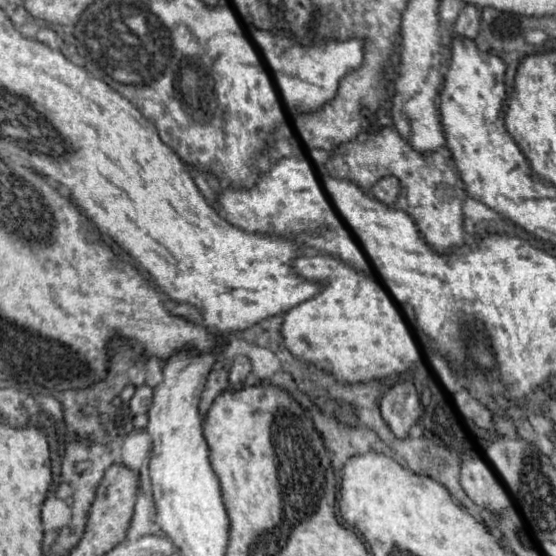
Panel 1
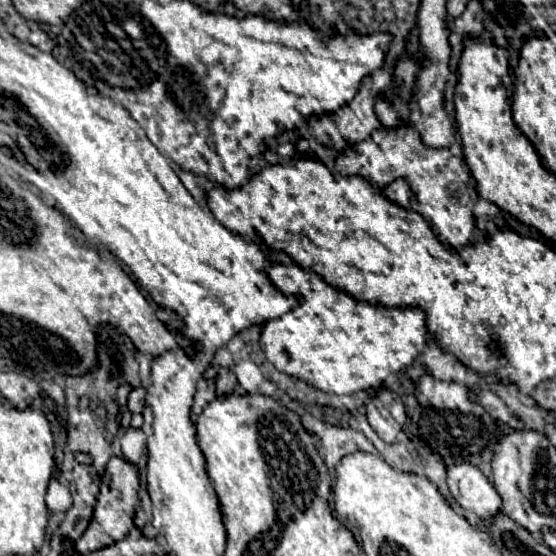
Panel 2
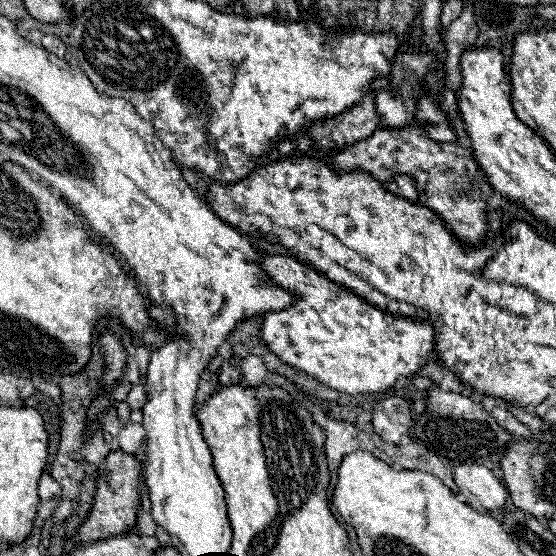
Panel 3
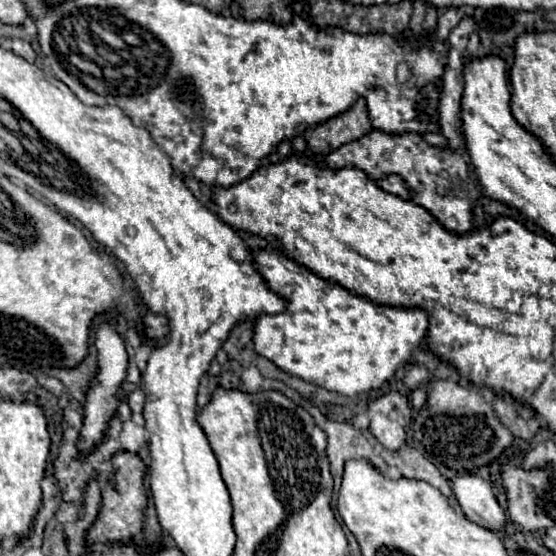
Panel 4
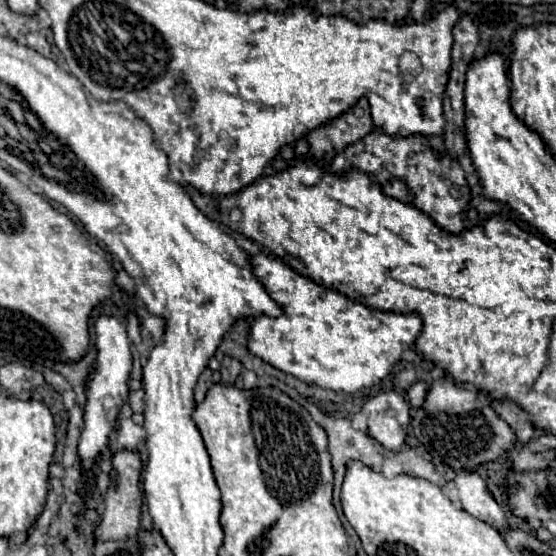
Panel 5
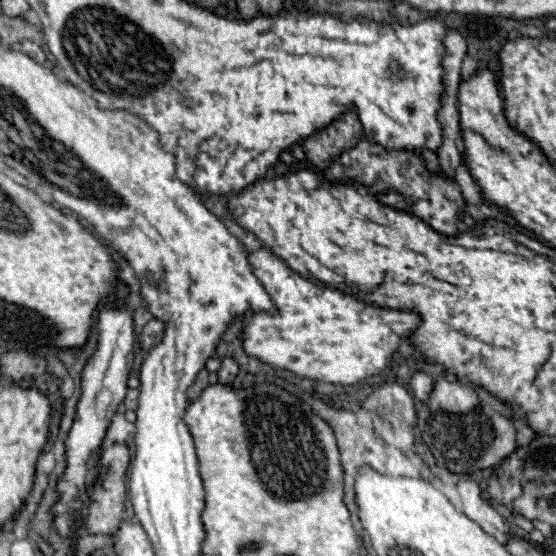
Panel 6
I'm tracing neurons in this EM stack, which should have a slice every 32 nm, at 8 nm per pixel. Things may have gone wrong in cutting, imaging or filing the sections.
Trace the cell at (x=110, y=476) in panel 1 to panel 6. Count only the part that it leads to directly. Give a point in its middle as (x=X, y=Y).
(x=107, y=501)

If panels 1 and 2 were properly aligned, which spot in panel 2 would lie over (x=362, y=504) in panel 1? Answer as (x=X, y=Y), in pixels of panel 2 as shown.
(x=354, y=499)

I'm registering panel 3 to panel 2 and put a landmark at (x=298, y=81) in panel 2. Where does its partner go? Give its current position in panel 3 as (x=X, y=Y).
(x=304, y=83)

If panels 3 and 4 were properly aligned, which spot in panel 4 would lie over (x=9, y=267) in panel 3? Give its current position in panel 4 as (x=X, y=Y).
(x=10, y=276)

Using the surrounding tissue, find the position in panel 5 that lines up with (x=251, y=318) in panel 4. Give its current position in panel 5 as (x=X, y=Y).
(x=251, y=321)

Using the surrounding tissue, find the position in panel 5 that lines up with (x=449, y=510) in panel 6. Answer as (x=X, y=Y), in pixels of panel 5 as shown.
(x=448, y=507)

